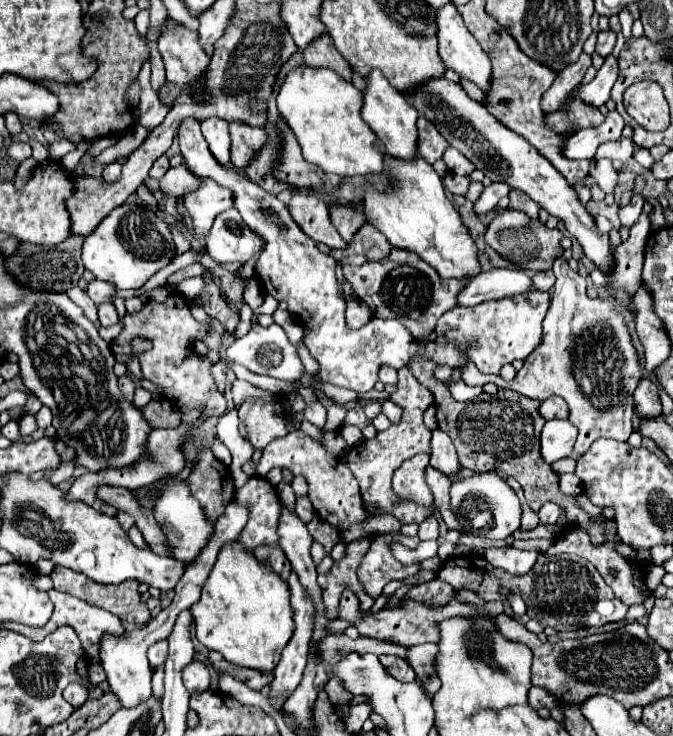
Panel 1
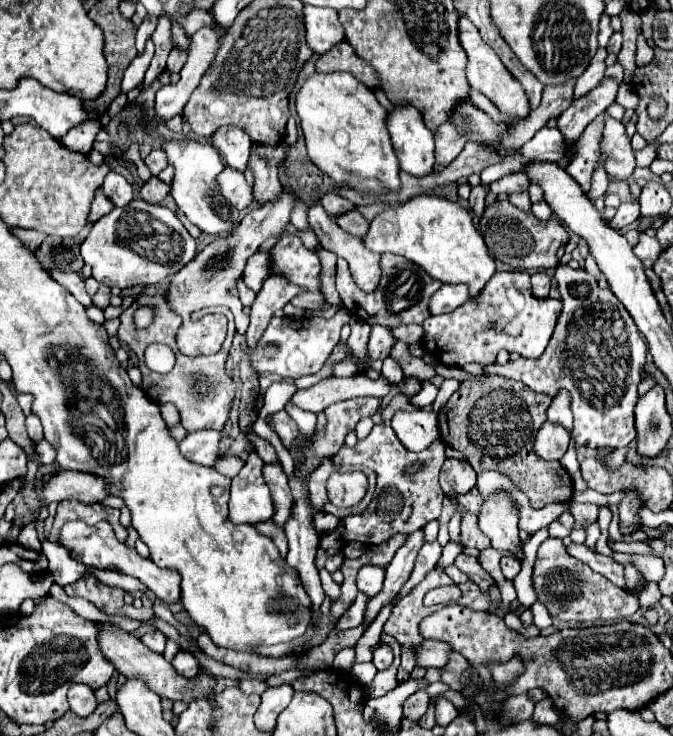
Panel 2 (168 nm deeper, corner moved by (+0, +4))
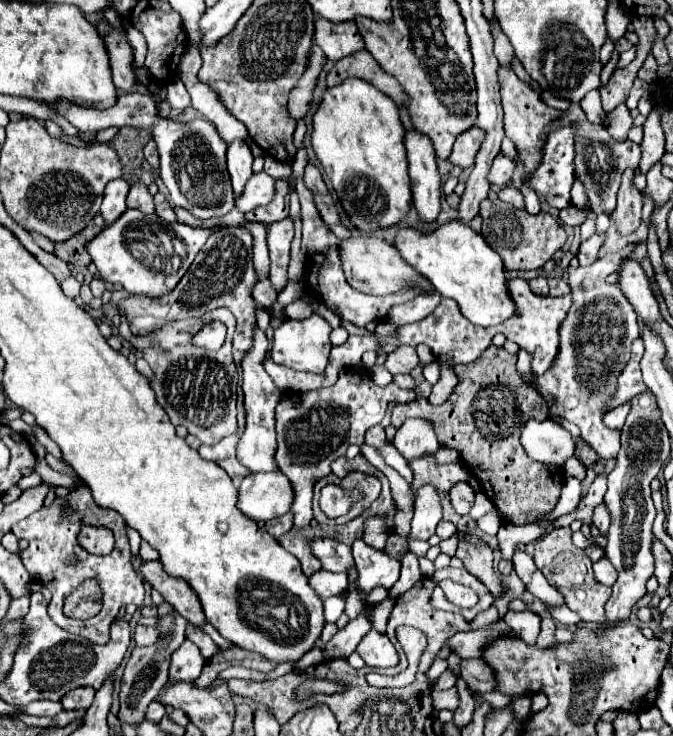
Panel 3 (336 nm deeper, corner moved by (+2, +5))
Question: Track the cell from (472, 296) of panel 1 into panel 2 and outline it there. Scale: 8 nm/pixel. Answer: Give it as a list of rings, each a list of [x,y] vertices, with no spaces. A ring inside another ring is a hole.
[[[442,285],[432,297],[430,297],[430,313],[450,313],[458,305],[468,301],[468,287],[464,285]]]

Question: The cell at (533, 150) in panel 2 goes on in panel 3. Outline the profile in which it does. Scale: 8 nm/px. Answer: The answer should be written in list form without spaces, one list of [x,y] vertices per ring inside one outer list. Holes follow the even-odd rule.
[[[498,154],[498,156],[494,158],[492,170],[490,170],[490,174],[488,174],[490,184],[498,184],[498,186],[508,184],[510,178],[512,178],[512,170],[514,170],[514,168],[516,168],[516,164],[514,164],[514,160],[512,160],[510,156]]]

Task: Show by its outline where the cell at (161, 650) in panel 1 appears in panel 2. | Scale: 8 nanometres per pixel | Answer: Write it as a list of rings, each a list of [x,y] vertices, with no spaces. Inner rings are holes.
[[[150,631],[146,635],[142,635],[142,643],[146,643],[146,647],[154,653],[164,653],[164,643],[166,637],[160,631]]]

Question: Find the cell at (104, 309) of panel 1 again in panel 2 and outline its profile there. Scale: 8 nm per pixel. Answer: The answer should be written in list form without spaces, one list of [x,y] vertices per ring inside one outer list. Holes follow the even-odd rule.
[[[100,285],[98,293],[92,297],[92,303],[94,303],[96,307],[104,309],[104,307],[108,307],[108,305],[110,305],[111,295],[111,289],[109,287],[106,287],[106,285]]]

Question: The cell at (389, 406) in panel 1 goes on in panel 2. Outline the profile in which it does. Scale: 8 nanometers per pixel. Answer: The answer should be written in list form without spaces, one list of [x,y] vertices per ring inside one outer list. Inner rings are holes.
[[[418,409],[414,413],[398,411],[392,419],[392,429],[396,431],[400,443],[408,451],[424,451],[440,437],[436,411]]]

